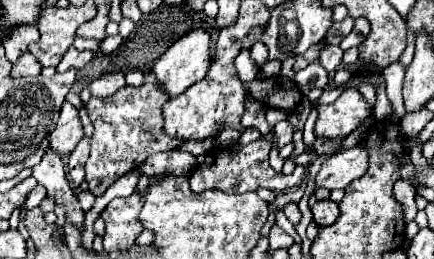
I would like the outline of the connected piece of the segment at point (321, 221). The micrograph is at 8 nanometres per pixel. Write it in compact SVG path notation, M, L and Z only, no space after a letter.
M321 200L311 206L313 222L319 226L331 226L339 216L339 206L333 200Z

